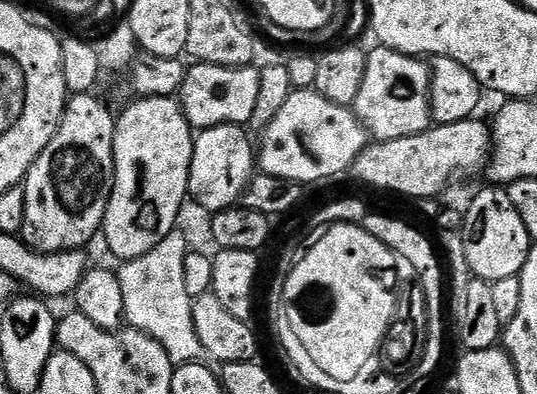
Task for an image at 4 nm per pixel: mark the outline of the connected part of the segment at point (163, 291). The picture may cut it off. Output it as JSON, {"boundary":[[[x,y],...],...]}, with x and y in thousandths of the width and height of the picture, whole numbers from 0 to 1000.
{"boundary":[[[326,581],[268,652],[236,660],[220,688],[231,746],[233,817],[302,873],[328,926],[385,909],[358,817],[359,759],[343,716],[343,662],[354,622],[337,586]]]}

